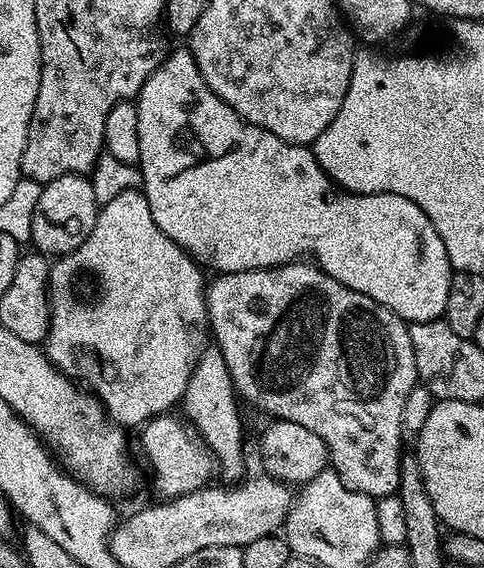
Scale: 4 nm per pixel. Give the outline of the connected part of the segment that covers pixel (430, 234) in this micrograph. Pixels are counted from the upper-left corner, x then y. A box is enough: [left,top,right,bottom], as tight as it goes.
[136,47,452,323]

